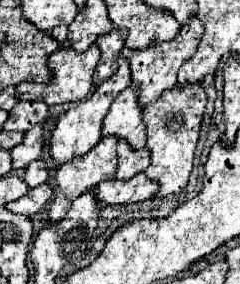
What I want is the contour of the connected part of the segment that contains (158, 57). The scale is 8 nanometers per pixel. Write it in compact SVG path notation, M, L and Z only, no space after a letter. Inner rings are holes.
M194 16L194 20L190 20L188 28L180 28L178 36L166 44L156 44L150 48L144 48L142 52L130 52L128 48L122 50L122 56L126 56L126 60L130 62L130 72L132 72L132 86L138 88L138 104L140 108L150 106L152 102L158 100L158 96L176 86L176 74L180 70L180 66L190 60L200 44L200 36L202 36L202 26L200 20Z

